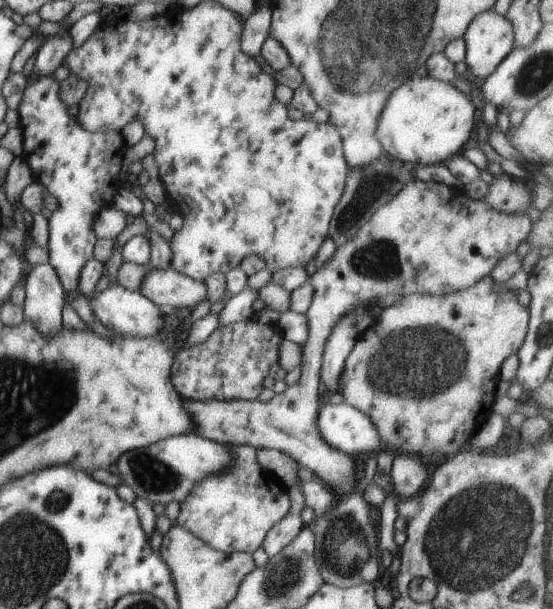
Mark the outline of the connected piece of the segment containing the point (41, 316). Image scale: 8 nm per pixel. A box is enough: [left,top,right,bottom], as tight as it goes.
[23,264,66,340]

